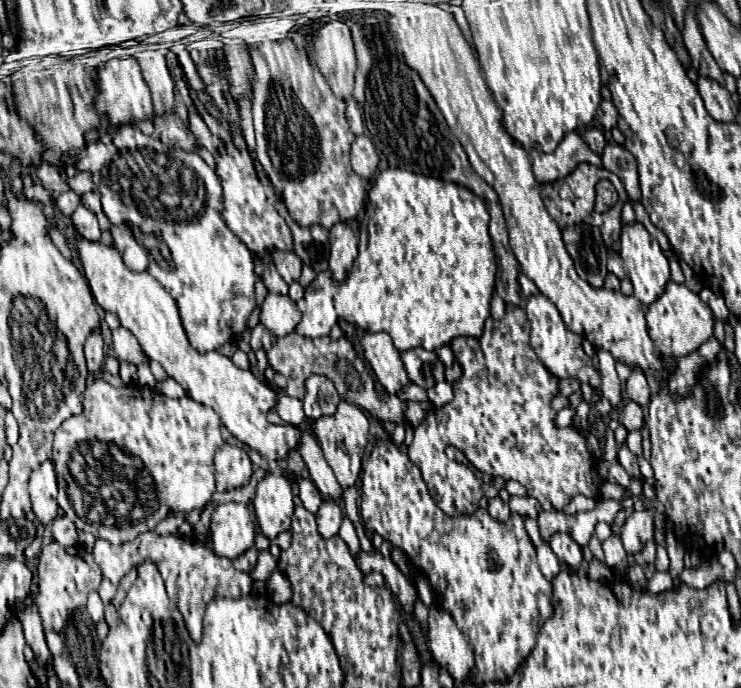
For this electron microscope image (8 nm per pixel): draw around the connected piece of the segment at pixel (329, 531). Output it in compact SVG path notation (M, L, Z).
M323 500L317 512L317 526L319 534L323 538L331 538L339 532L339 526L343 522L343 508L339 506L337 500Z

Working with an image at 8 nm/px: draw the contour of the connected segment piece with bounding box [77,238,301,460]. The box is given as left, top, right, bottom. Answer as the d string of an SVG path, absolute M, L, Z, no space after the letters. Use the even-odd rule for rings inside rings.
M79 238L77 252L83 262L83 270L89 280L95 302L103 310L117 314L121 326L135 334L147 358L157 360L193 400L211 406L219 414L223 426L237 440L247 444L251 450L257 450L267 460L283 460L291 450L299 448L301 430L297 426L279 426L267 420L267 412L273 410L277 404L275 388L257 380L251 370L237 368L227 356L219 354L217 350L207 354L197 352L189 344L187 334L181 326L175 300L149 272L131 272L125 266L121 254L111 246L103 246L101 242L89 242Z

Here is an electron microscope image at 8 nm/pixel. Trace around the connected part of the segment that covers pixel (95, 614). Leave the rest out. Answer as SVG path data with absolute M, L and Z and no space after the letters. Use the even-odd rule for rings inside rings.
M96 591L89 594L86 609L93 624L97 624L97 622L104 620L104 605Z

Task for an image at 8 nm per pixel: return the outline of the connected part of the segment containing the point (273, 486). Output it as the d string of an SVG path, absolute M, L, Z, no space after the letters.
M265 476L257 484L253 506L263 536L273 540L277 534L287 532L293 516L293 492L289 480L285 476Z

